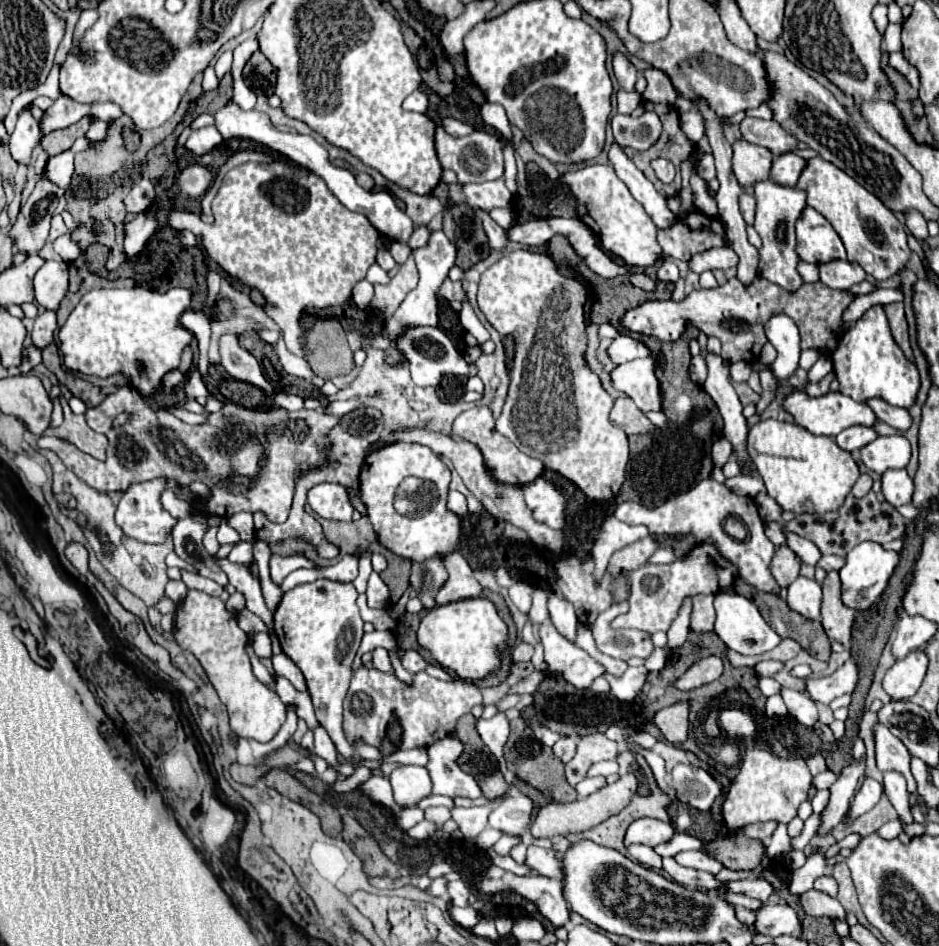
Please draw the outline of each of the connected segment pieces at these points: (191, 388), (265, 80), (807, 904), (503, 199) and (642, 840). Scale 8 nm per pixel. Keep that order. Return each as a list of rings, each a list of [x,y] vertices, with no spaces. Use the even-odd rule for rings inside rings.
[[[196,368],[190,372],[190,378],[186,382],[186,392],[194,394],[194,396],[208,396],[208,390],[206,390],[206,386],[204,386],[204,382],[202,382]]]
[[[256,52],[250,58],[250,62],[244,68],[244,78],[248,80],[248,86],[252,86],[256,94],[264,94],[264,96],[274,94],[276,68],[264,58],[262,52]]]
[[[808,890],[800,896],[800,904],[808,916],[816,916],[816,918],[828,916],[828,918],[836,918],[836,920],[846,920],[846,910],[842,908],[842,904],[836,898],[826,896],[824,892]]]
[[[502,178],[492,182],[482,182],[482,184],[464,184],[462,194],[466,196],[468,206],[476,206],[488,212],[492,208],[506,208],[512,202],[512,194]]]
[[[640,818],[636,822],[630,824],[630,828],[626,830],[626,838],[624,844],[646,844],[650,848],[654,848],[656,844],[668,842],[674,836],[674,828],[670,822],[660,822],[654,818]]]

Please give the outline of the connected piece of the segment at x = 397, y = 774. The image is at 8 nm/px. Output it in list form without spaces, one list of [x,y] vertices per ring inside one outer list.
[[[398,766],[390,776],[394,800],[400,808],[416,808],[432,792],[432,782],[424,766]]]

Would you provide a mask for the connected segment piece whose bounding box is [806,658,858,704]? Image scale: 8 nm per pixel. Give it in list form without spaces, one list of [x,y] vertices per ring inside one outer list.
[[[848,658],[834,674],[822,676],[822,678],[810,678],[806,682],[806,688],[812,696],[812,700],[830,704],[834,698],[842,694],[852,694],[858,682],[858,666],[852,658]]]

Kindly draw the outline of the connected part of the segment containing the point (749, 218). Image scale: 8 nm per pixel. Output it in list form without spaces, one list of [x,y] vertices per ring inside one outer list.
[[[742,194],[740,196],[740,212],[742,212],[746,224],[752,226],[754,224],[754,212],[756,212],[756,200],[754,200],[754,196],[750,196],[750,194]]]

